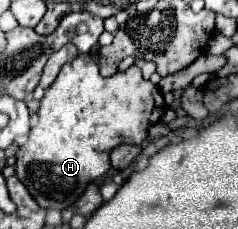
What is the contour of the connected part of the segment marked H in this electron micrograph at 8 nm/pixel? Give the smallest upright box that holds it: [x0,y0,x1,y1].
[16,55,166,209]

